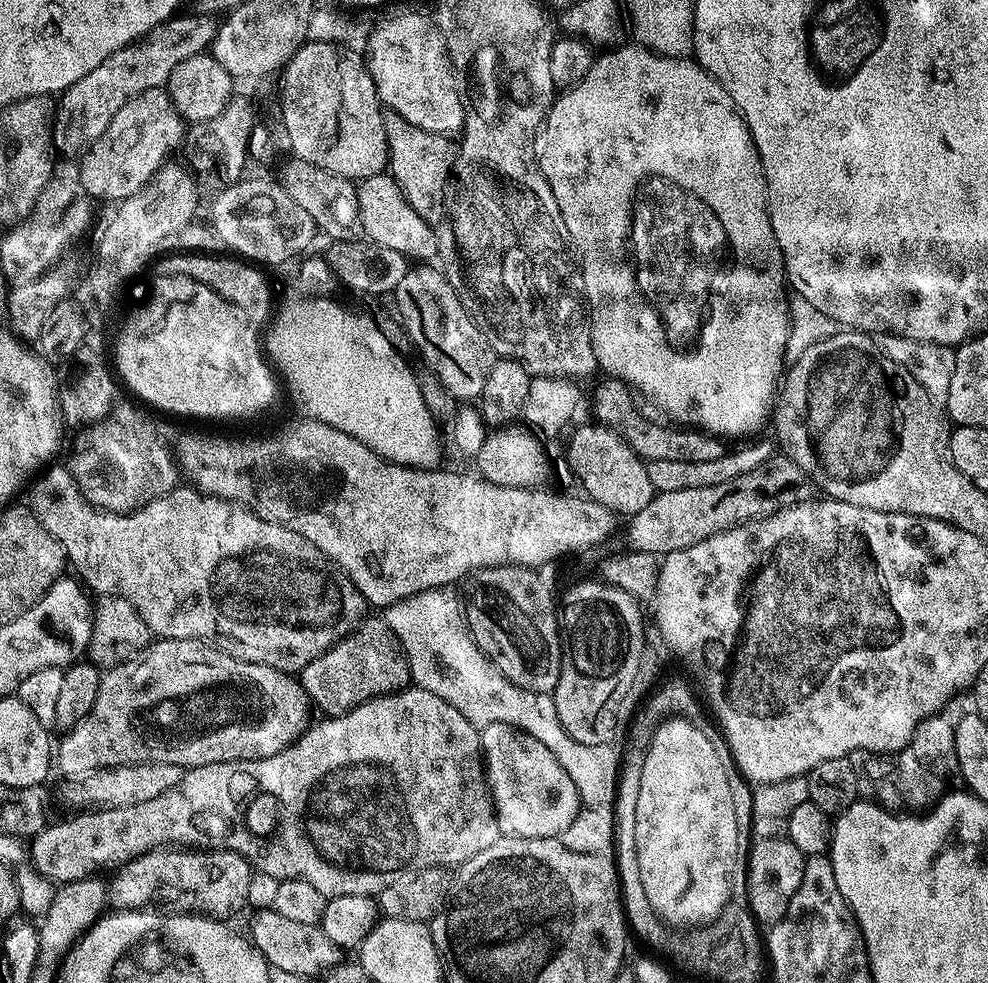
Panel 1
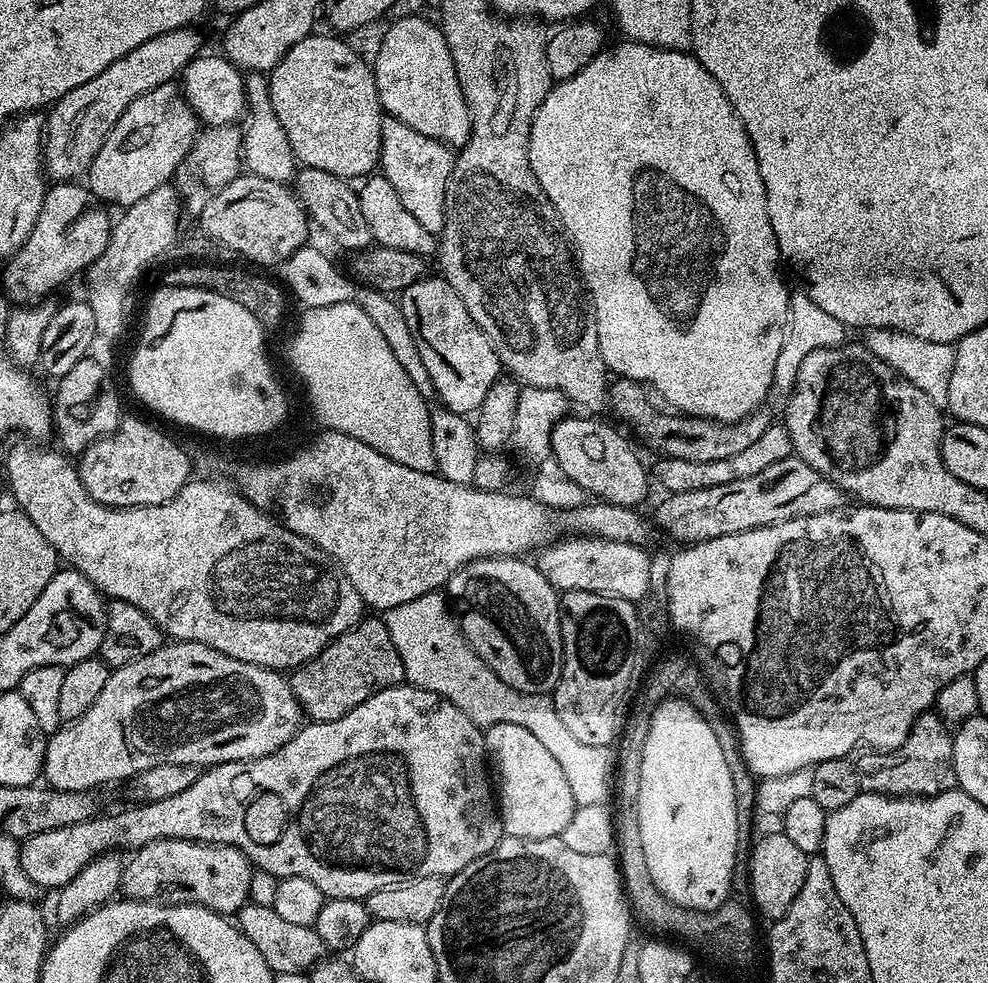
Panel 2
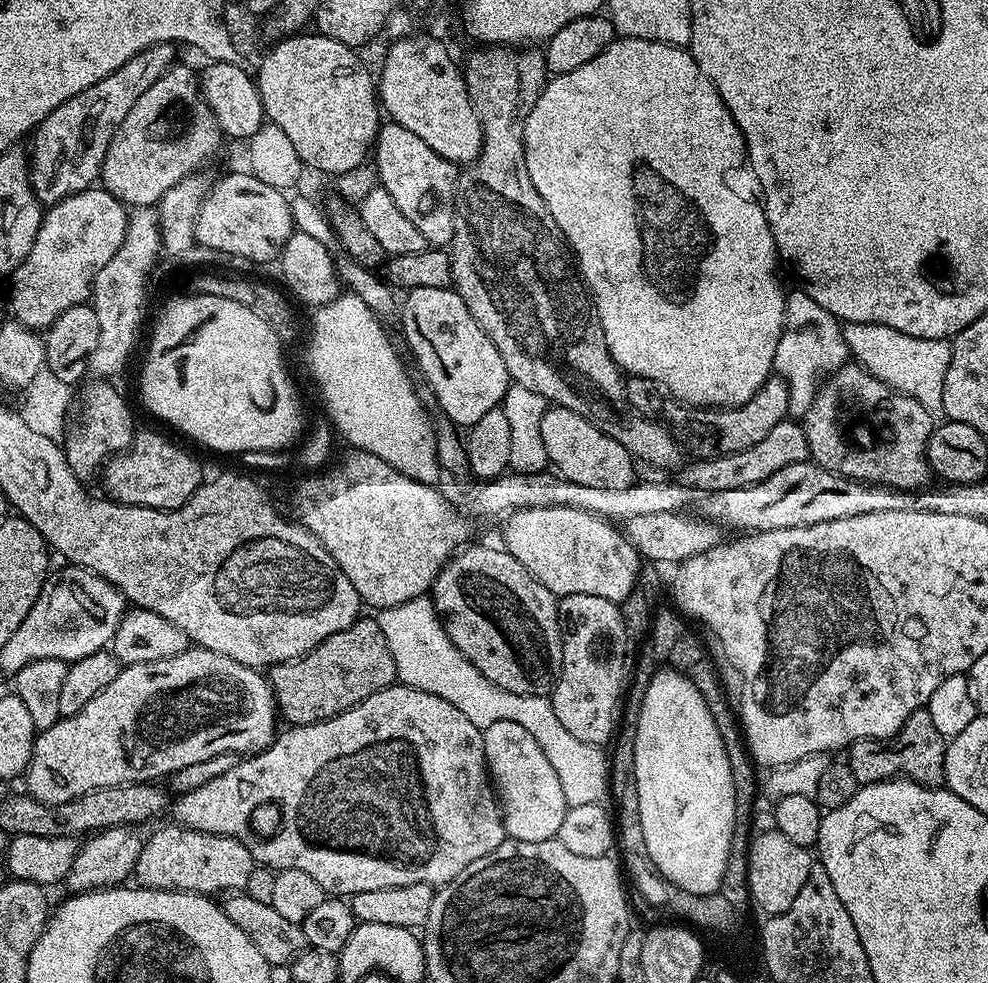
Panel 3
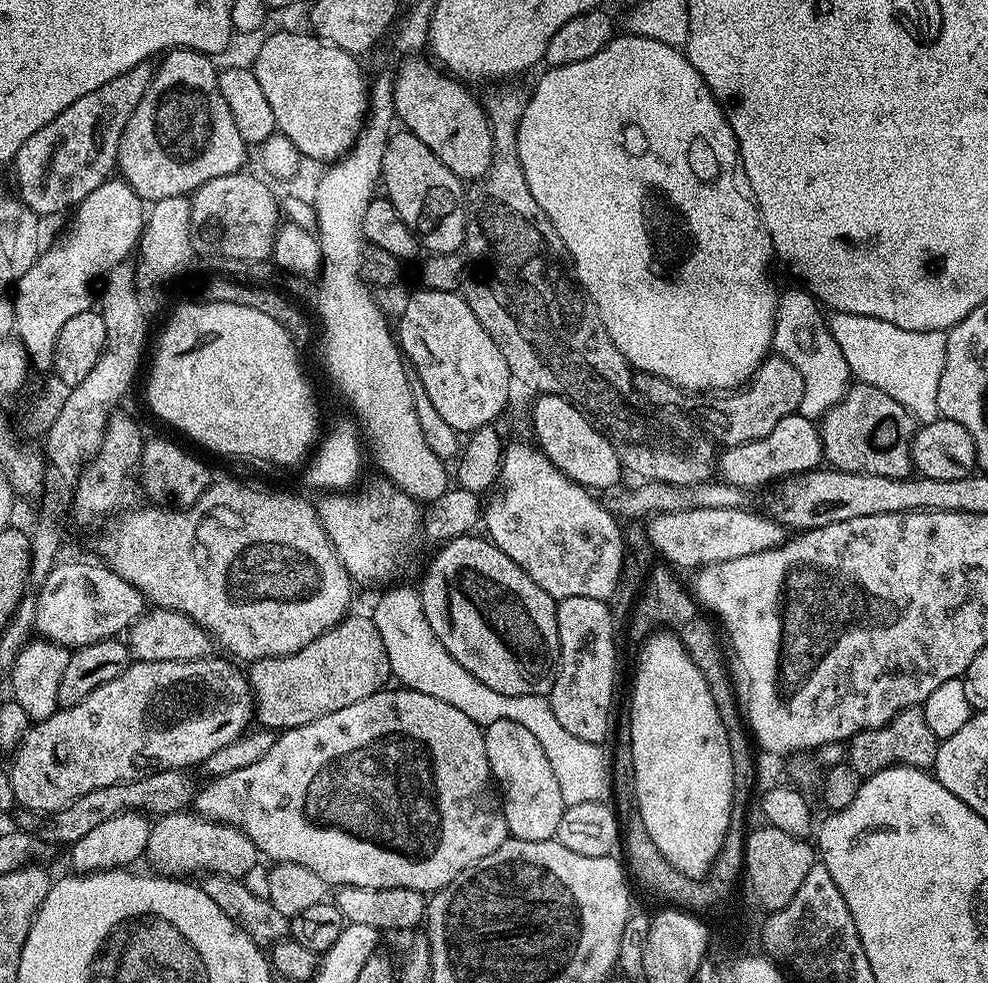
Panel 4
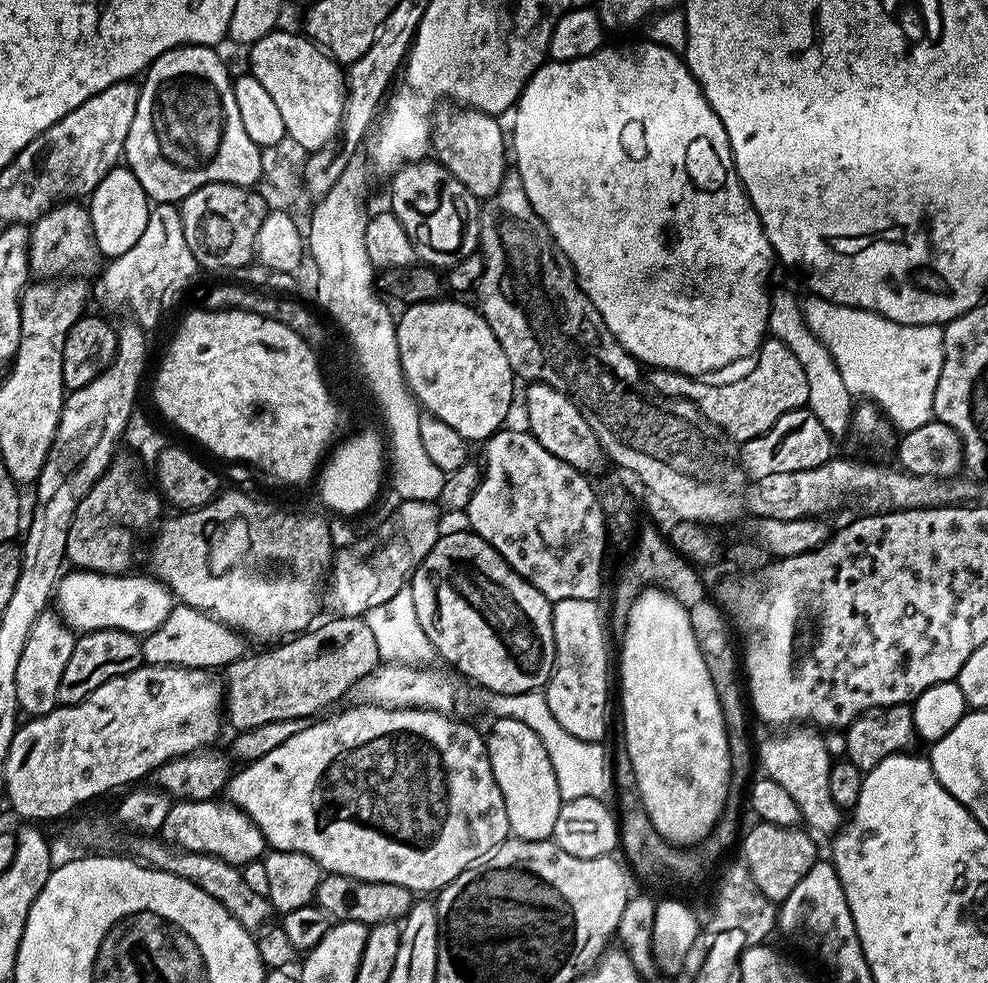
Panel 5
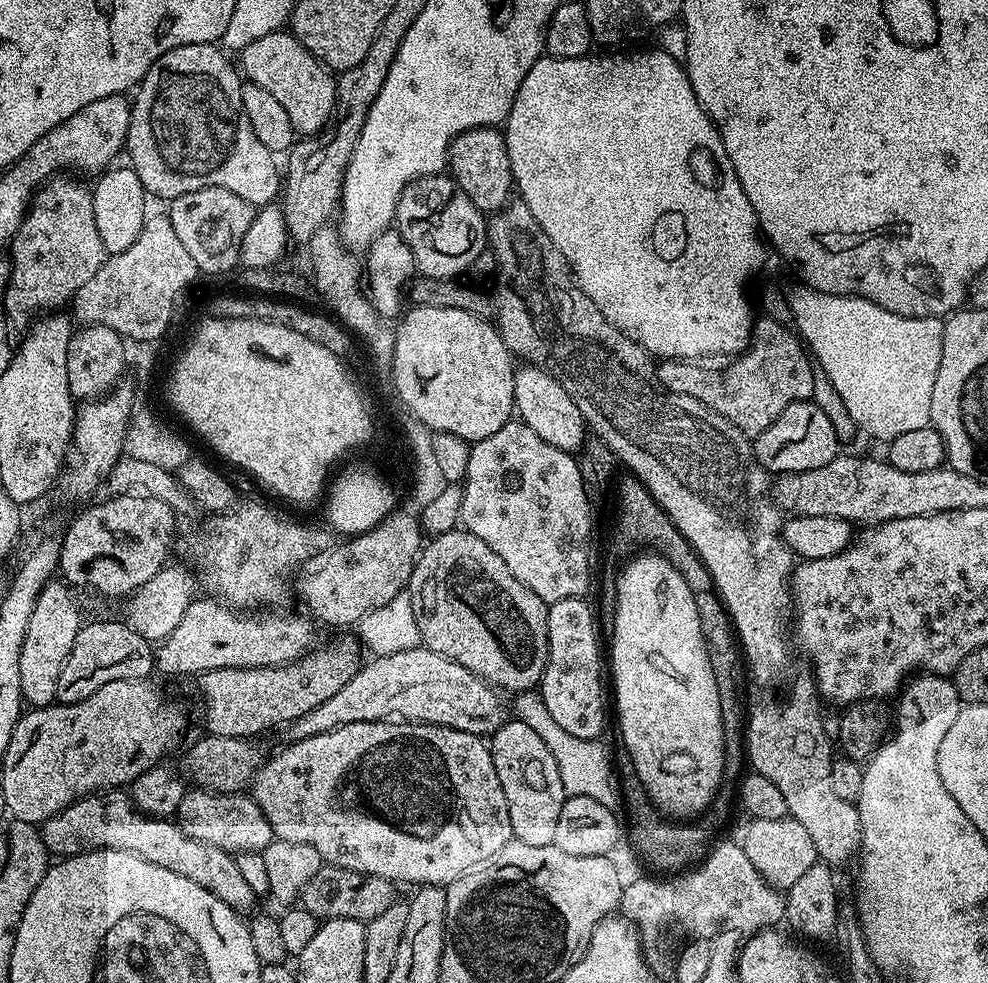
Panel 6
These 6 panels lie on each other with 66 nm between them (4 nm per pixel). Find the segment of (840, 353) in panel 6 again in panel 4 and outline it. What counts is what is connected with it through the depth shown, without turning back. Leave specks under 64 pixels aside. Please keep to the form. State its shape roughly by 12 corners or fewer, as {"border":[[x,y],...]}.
{"border":[[827,317],[859,383],[938,419],[945,333]]}

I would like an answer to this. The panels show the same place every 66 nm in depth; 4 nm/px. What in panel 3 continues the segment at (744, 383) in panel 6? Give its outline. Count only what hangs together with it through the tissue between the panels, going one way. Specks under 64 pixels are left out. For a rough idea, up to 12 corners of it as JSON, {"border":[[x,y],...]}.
{"border":[[628,376],[630,406],[663,418],[700,458],[762,442],[788,416],[788,384],[769,378],[727,410],[697,410],[650,378]]}

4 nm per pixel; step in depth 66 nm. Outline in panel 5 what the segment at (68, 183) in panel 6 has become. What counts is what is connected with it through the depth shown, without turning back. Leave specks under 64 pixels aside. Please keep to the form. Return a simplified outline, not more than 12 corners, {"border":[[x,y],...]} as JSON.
{"border":[[65,202],[36,219],[33,277],[55,280],[97,259],[87,207]]}

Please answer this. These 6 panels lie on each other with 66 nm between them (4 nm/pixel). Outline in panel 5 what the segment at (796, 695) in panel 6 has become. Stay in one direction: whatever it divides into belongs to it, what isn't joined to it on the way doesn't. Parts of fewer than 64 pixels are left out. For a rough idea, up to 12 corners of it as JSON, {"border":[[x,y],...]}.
{"border":[[796,726],[758,744],[813,833],[839,832],[830,798],[834,756],[823,735]]}

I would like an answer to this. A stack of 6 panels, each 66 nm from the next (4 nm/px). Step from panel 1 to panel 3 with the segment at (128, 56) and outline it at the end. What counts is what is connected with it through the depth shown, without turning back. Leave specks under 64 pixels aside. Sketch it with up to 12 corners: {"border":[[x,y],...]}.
{"border":[[155,44],[74,94],[31,137],[54,205],[100,180],[130,106],[177,63]]}

